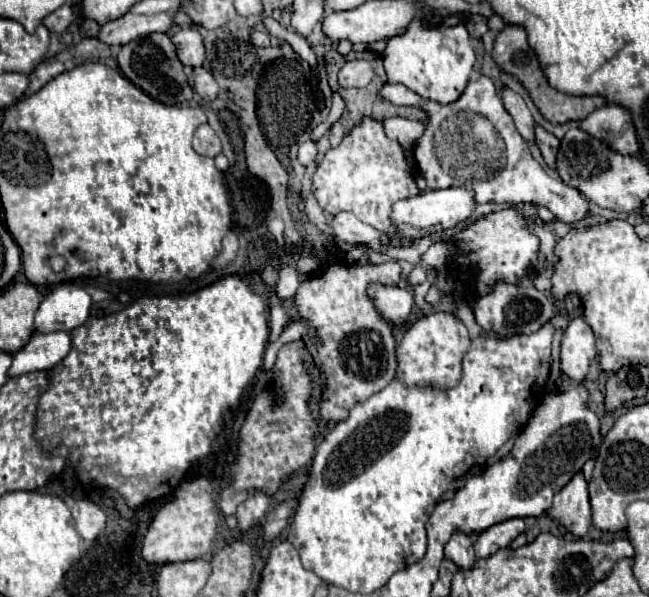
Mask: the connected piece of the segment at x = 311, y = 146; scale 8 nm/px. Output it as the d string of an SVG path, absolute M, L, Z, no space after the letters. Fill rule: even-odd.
M304 142L304 144L300 146L300 150L298 150L298 160L300 160L300 164L310 166L310 164L316 162L316 158L318 158L318 148L316 148L316 144L314 144L314 142Z

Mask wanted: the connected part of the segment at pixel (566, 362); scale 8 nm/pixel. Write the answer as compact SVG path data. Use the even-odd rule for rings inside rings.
M582 318L572 320L562 340L562 372L574 382L582 382L596 356L596 336L592 328Z

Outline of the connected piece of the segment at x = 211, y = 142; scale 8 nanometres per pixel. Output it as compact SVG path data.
M202 124L196 132L194 132L194 150L200 156L208 156L208 158L216 158L222 152L222 144L220 138L216 136L216 132L208 126Z

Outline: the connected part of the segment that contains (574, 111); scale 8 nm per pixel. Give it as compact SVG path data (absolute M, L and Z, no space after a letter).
M508 24L496 38L496 44L494 44L494 60L496 64L512 74L514 78L518 78L524 88L528 90L530 98L534 100L534 104L538 106L538 110L542 112L542 116L546 120L550 120L552 124L562 124L566 120L582 120L584 116L588 116L590 112L594 112L596 108L600 108L602 104L606 104L606 98L604 96L572 96L572 94L566 94L566 92L560 92L556 88L552 88L546 80L546 76L542 74L542 66L534 54L534 50L530 48L528 44L528 34L522 26L514 26L514 24Z

